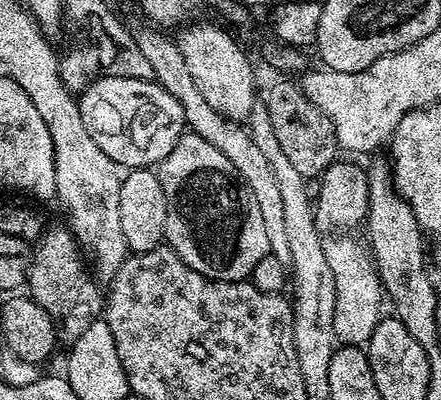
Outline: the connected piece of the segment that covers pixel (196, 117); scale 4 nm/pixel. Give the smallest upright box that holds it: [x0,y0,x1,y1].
[133,26,291,264]

